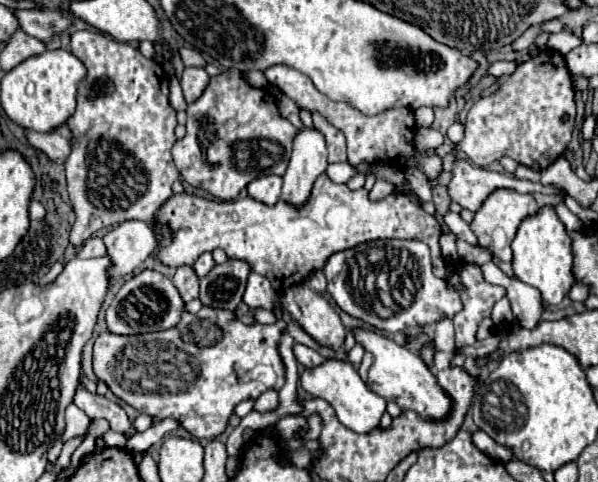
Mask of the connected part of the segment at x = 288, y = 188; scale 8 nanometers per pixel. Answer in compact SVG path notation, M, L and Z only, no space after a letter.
M304 127L302 131L298 131L288 169L284 173L280 199L294 207L306 205L316 177L326 171L326 157L326 143L318 129Z

